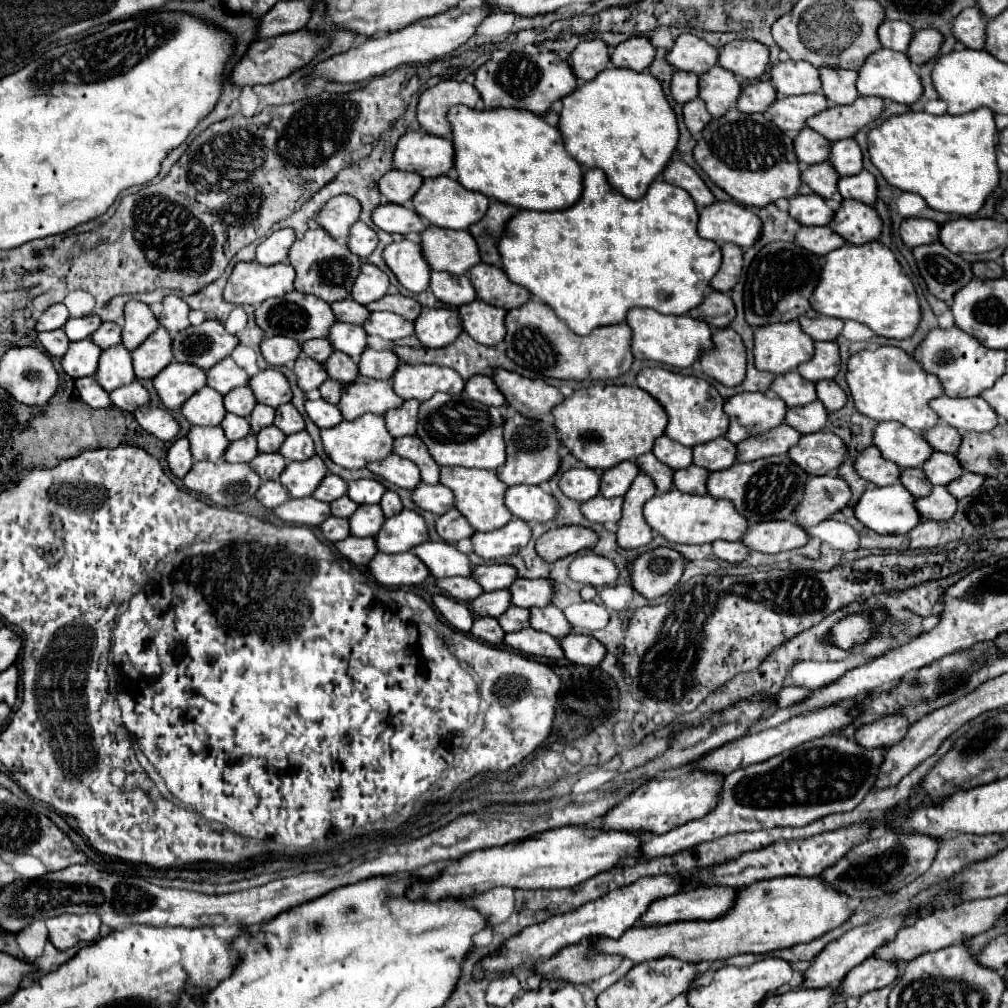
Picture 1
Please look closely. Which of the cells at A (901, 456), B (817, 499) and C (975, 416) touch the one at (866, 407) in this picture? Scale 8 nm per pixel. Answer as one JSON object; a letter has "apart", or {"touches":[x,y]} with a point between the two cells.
{"A":{"touches":[902,424]},"B":"apart","C":{"touches":[933,409]}}

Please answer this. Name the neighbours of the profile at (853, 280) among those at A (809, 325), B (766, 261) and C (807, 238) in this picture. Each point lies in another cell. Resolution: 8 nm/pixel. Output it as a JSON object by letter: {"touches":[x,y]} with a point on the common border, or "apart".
{"A":{"touches":[832,317]},"B":{"touches":[813,292]},"C":{"touches":[834,249]}}

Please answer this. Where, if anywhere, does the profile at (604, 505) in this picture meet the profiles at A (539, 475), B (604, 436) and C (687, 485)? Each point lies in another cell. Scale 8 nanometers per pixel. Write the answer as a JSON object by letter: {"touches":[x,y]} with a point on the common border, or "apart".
{"A":"apart","B":"apart","C":"apart"}

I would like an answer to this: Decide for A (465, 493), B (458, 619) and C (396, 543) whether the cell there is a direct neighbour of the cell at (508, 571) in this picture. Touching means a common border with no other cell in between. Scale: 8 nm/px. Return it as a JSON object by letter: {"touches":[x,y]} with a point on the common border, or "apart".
{"A":"apart","B":"apart","C":"apart"}

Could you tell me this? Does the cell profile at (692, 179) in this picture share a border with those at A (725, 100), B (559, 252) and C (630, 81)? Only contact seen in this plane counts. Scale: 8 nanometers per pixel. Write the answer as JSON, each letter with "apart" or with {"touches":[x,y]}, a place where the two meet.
{"A":"apart","B":{"touches":[683,189]},"C":{"touches":[665,168]}}

